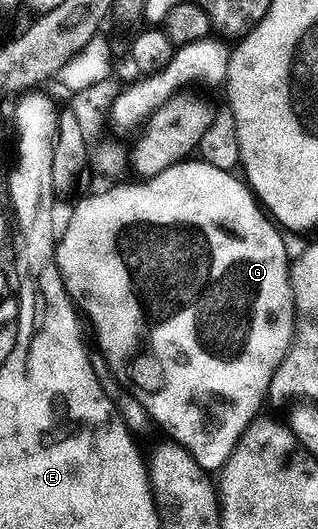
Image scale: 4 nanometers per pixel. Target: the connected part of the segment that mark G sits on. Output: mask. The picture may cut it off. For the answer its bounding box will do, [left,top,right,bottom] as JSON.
[55,157,295,473]

